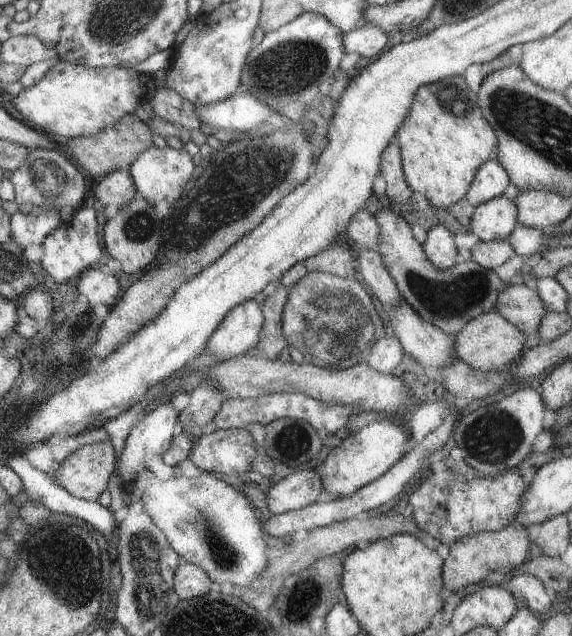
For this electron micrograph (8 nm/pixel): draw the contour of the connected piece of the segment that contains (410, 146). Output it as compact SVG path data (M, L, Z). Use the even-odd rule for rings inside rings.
M461 75L436 80L418 87L394 139L399 148L402 174L408 188L412 193L424 193L429 205L440 210L463 199L477 169L489 159L488 155L496 145L494 132L476 105L476 95L464 85Z

